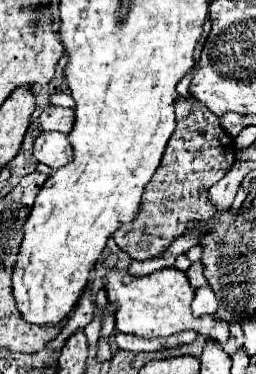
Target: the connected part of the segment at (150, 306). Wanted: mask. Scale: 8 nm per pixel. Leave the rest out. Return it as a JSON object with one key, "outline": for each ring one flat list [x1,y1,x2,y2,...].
{"outline":[[111,268,105,276,105,290,107,290,107,298,117,304,115,326,119,332,149,340,149,338,179,334,185,330,195,330,201,336,211,336,219,340,221,344,229,340,227,321,216,320,213,315,193,316,191,300,195,290,191,288,187,276,177,268,163,268,159,272,147,274,145,278,141,276,137,278,131,274,127,276,127,270]]}

